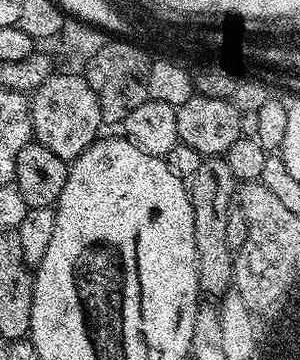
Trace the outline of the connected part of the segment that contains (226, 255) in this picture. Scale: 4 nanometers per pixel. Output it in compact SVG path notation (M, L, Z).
M224 158L201 159L198 174L190 177L190 195L194 210L194 246L196 268L200 272L200 290L207 295L209 292L210 295L216 296L215 298L223 297L234 284L232 281L234 252L227 244L227 222L233 211L237 192L237 178Z

